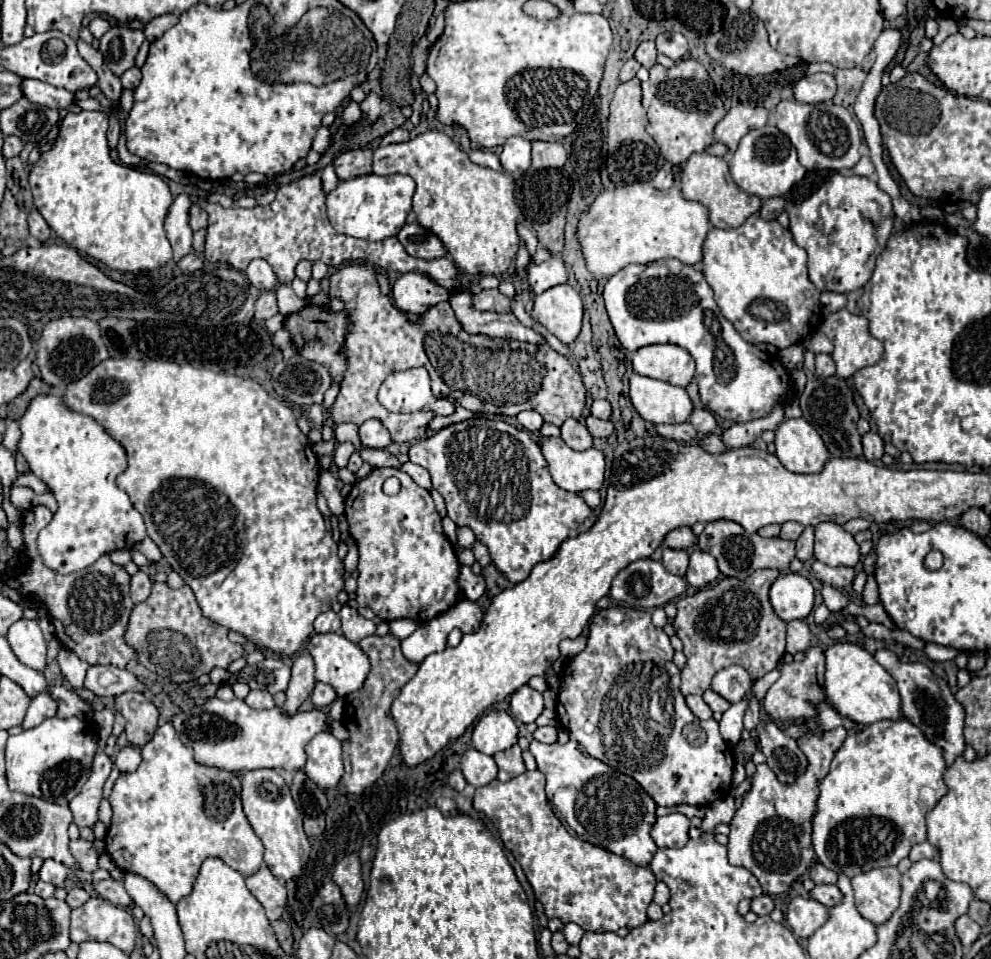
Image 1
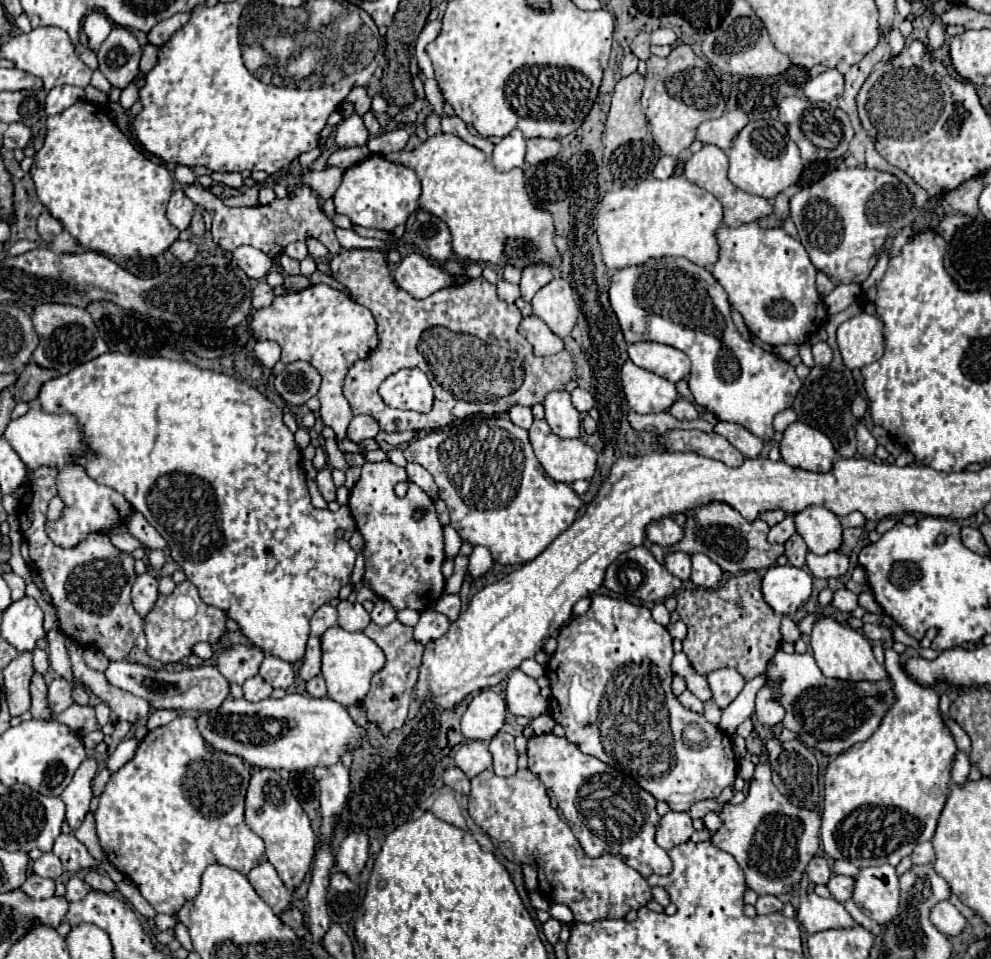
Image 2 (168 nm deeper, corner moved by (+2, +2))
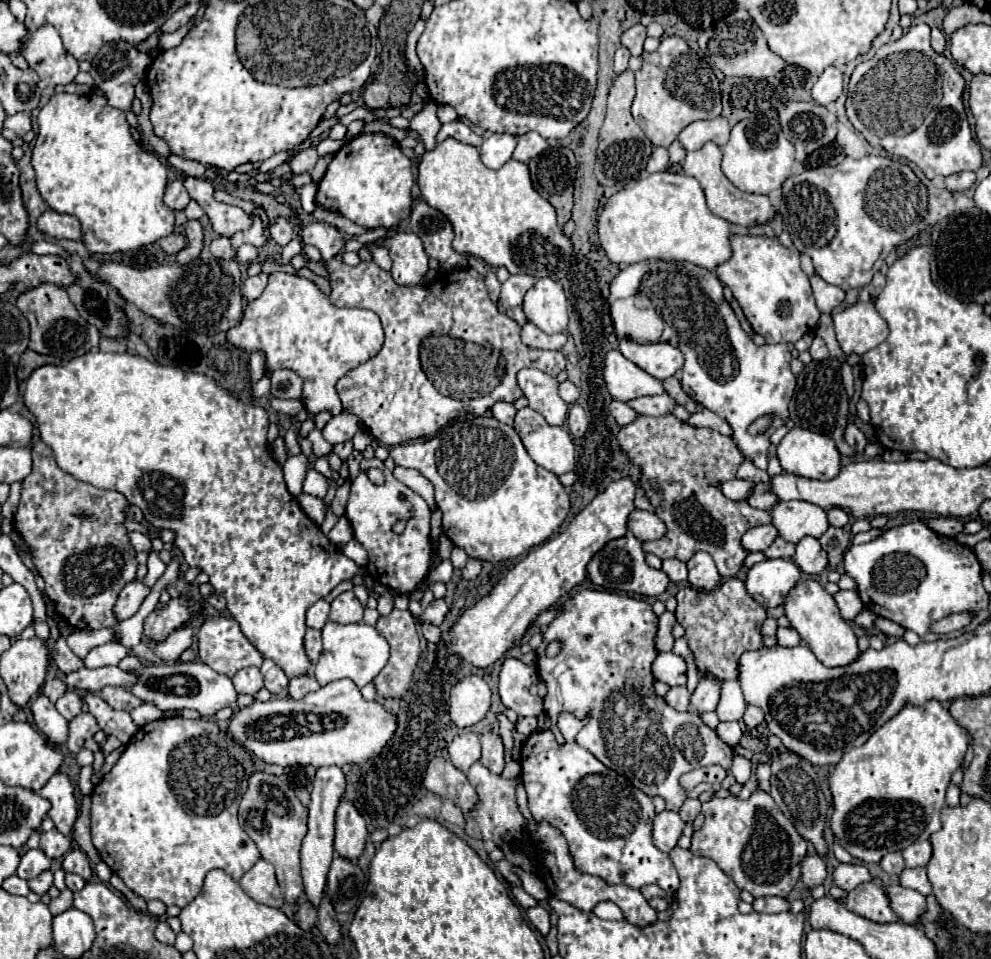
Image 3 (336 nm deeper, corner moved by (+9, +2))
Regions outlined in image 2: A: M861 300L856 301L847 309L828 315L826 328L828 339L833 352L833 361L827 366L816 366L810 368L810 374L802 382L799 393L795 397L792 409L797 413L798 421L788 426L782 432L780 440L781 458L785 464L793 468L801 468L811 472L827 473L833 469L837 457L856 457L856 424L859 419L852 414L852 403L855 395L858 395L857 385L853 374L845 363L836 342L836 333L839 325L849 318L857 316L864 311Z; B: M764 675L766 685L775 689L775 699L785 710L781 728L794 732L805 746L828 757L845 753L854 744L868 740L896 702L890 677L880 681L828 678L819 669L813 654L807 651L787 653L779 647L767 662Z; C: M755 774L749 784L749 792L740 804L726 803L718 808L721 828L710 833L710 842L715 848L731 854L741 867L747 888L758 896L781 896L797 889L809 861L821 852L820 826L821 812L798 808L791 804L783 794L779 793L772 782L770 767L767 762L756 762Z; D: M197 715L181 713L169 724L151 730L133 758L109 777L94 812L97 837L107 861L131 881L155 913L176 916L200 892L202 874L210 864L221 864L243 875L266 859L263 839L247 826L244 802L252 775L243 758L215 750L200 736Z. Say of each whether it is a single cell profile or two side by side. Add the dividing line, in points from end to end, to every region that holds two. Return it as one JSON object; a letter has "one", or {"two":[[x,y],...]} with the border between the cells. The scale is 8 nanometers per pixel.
{"A":{"two":[[798,421],[807,423],[822,431],[830,439],[837,456]]},"B":"one","C":"one","D":"one"}

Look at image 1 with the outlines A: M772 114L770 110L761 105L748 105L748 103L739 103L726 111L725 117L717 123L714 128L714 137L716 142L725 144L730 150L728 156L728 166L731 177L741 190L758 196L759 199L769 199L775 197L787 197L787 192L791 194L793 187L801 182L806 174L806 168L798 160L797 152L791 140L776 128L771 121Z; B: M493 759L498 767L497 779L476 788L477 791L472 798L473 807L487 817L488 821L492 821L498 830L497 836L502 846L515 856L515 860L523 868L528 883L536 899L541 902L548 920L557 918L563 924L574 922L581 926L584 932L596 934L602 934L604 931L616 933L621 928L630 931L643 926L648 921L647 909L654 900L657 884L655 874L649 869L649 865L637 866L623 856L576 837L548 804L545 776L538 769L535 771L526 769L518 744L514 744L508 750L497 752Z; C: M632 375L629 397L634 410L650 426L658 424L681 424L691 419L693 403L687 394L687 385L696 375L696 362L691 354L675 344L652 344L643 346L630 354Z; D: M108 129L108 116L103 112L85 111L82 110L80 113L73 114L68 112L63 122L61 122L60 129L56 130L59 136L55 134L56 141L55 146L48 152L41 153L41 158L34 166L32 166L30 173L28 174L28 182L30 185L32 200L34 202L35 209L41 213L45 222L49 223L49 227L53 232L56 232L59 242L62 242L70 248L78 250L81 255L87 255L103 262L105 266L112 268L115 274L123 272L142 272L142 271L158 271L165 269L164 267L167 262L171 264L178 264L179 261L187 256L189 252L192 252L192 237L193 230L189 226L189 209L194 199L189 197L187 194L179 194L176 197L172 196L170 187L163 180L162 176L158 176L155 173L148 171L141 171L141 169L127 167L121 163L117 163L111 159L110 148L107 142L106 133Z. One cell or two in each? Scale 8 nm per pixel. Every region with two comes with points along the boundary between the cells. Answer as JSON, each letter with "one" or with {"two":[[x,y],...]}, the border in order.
{"A":{"two":[[771,121],[761,127],[751,129],[738,142],[735,149],[730,152]]},"B":{"two":[[526,771],[507,781],[495,779]]},"C":{"two":[[633,372],[659,379],[685,387]]},"D":{"two":[[174,197],[168,207],[163,224],[171,249],[172,261]]}}

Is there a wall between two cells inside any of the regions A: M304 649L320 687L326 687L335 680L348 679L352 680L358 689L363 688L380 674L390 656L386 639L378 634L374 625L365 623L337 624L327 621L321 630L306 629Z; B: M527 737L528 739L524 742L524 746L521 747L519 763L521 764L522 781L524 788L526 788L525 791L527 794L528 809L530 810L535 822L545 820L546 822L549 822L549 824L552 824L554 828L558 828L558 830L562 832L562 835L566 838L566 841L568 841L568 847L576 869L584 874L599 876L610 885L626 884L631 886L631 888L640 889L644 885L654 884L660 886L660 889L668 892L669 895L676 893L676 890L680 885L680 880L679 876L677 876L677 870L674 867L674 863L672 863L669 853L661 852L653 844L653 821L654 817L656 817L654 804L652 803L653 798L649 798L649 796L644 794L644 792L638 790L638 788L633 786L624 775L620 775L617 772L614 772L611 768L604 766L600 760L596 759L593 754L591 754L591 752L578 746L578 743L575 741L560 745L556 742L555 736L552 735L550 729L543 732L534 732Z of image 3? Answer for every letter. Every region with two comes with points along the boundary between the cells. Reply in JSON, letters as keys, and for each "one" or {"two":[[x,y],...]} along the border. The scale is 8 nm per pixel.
{"A":{"two":[[321,630],[321,651],[317,661],[312,666]]},"B":"one"}

